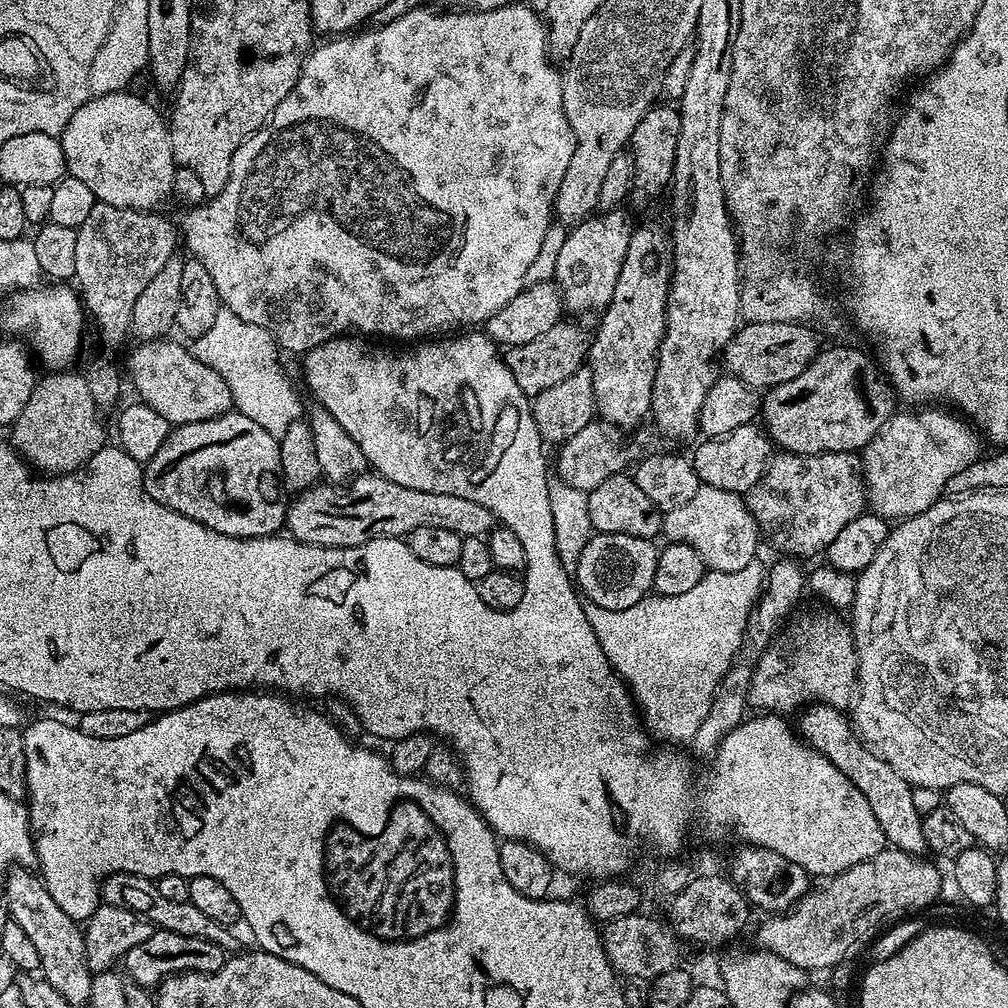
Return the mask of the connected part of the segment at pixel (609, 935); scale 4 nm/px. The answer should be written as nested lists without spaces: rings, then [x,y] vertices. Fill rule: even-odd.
[[[633,914],[607,921],[602,928],[604,949],[613,970],[621,977],[633,976],[636,980],[651,982],[656,977],[666,974],[666,970],[681,967],[682,941],[671,923],[665,922],[663,919],[661,919],[662,921],[655,920],[652,916],[640,915]]]

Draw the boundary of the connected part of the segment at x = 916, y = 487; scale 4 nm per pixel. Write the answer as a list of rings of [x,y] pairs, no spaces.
[[[944,406],[904,411],[908,412],[897,411],[892,415],[862,449],[862,479],[867,507],[889,522],[922,514],[922,510],[945,495],[954,474],[966,470],[970,462],[982,456],[980,433],[955,411]]]

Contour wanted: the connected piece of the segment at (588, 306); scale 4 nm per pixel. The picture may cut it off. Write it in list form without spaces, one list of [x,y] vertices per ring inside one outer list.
[[[604,210],[599,214],[593,214],[583,220],[580,221],[579,224],[575,225],[571,229],[572,232],[563,237],[561,242],[561,250],[558,253],[558,260],[556,266],[556,273],[554,277],[554,283],[557,288],[560,290],[560,296],[564,299],[564,312],[568,314],[576,314],[572,312],[596,312],[599,313],[601,310],[608,307],[608,303],[610,302],[610,298],[614,294],[614,286],[618,282],[618,274],[622,271],[622,258],[626,258],[626,250],[630,246],[630,238],[632,237],[632,229],[634,227],[633,221],[628,221],[628,216],[624,213],[624,210]]]

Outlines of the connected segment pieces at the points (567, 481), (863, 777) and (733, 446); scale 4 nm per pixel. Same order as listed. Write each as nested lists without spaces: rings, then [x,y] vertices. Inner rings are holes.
[[[599,418],[593,419],[588,425],[583,426],[578,434],[573,434],[570,438],[559,445],[556,460],[554,456],[555,475],[566,486],[574,486],[574,490],[592,492],[594,486],[602,486],[606,478],[621,475],[628,463],[639,461],[642,451],[636,444],[627,444],[624,441],[625,433],[621,429],[608,424]]]
[[[813,704],[805,707],[799,716],[798,732],[804,743],[821,752],[830,762],[834,762],[834,766],[838,766],[838,770],[842,770],[842,774],[846,774],[846,778],[850,778],[850,782],[854,782],[854,786],[862,790],[862,798],[870,802],[870,810],[874,810],[874,818],[878,818],[878,826],[882,826],[885,841],[891,847],[909,852],[912,856],[924,856],[928,852],[928,843],[922,834],[922,812],[921,809],[916,809],[916,800],[912,797],[914,792],[906,778],[902,778],[902,774],[898,774],[894,766],[887,764],[877,752],[865,745],[853,728],[851,719],[841,709],[832,708],[829,704]]]
[[[756,422],[738,426],[738,430],[730,430],[730,434],[725,436],[704,438],[701,441],[701,444],[690,452],[692,465],[701,485],[709,484],[718,490],[741,494],[747,494],[750,486],[764,473],[774,452],[774,445],[768,439],[768,433]]]

